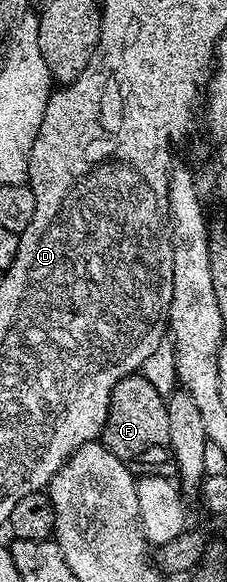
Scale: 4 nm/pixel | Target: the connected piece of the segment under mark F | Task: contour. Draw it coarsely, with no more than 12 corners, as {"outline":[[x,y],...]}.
{"outline":[[141,372],[114,387],[102,443],[141,474],[173,464],[166,397]]}

